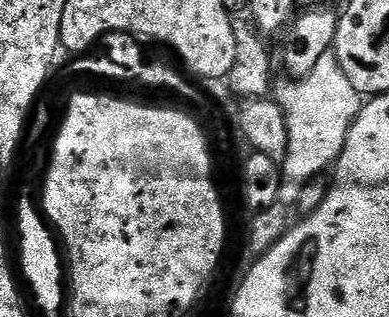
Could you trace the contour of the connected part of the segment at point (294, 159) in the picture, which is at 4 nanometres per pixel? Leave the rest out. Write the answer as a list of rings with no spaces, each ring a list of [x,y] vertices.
[[[333,50],[326,51],[324,57],[320,57],[320,62],[304,77],[299,79],[286,77],[283,80],[283,83],[278,81],[273,84],[272,98],[280,105],[288,125],[288,149],[286,156],[280,160],[282,193],[283,196],[294,197],[300,189],[304,189],[304,185],[308,185],[308,181],[319,178],[337,164],[344,149],[344,141],[348,141],[348,133],[364,106],[364,96],[356,89],[356,85],[352,85],[352,81],[348,81],[344,69],[340,69],[340,61],[335,57]]]

